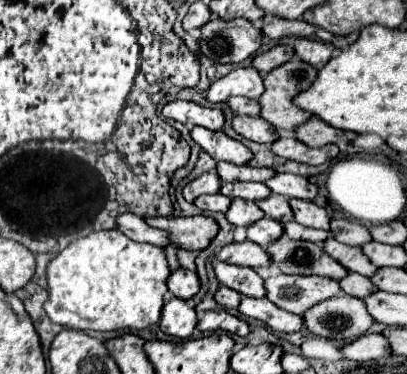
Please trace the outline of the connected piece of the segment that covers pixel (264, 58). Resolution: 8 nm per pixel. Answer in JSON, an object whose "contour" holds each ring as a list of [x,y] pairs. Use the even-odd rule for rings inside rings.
{"contour":[[[276,45],[276,47],[272,47],[270,51],[266,51],[266,53],[262,53],[262,55],[256,55],[256,57],[252,59],[252,65],[254,65],[254,67],[256,67],[256,65],[262,65],[262,67],[258,67],[258,73],[266,75],[266,73],[272,71],[274,67],[278,67],[278,65],[290,61],[292,55],[294,55],[294,49],[292,49],[290,45]]]}

